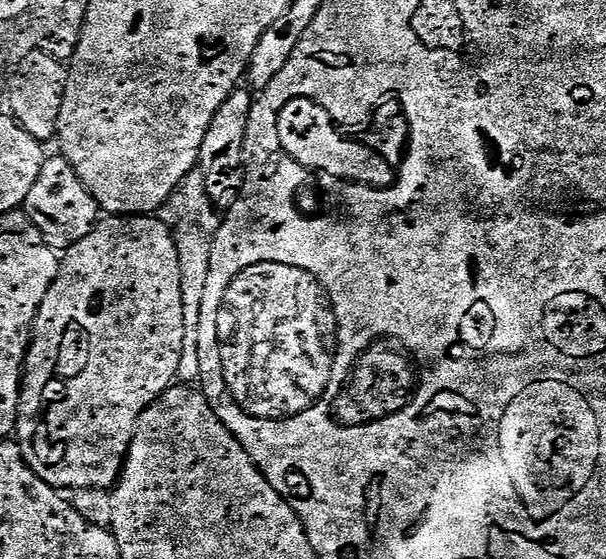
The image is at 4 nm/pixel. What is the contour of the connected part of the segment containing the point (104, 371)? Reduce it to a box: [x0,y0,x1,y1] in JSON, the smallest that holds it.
[16,215,188,491]

